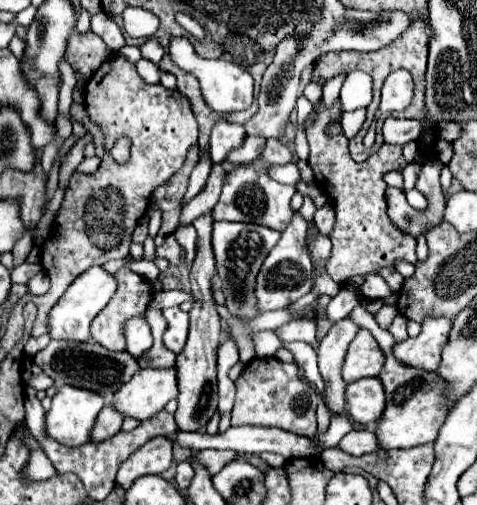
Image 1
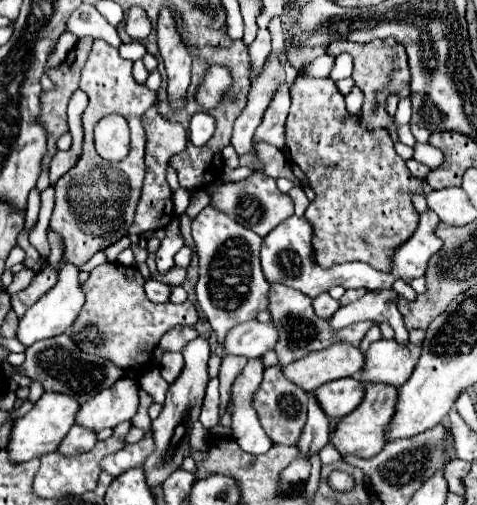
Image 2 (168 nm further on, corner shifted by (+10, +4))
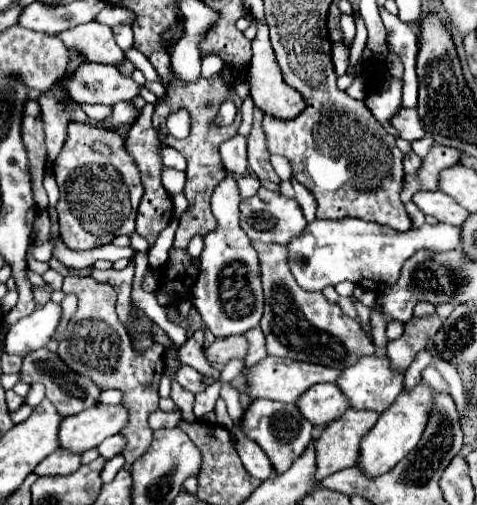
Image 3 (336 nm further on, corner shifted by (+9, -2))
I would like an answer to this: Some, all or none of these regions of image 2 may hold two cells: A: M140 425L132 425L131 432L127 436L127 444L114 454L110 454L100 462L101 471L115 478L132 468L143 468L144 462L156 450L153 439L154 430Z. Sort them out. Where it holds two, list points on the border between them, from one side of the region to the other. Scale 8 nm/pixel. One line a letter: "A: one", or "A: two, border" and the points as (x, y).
A: two, border (152, 436), (147, 433), (136, 442), (127, 444)

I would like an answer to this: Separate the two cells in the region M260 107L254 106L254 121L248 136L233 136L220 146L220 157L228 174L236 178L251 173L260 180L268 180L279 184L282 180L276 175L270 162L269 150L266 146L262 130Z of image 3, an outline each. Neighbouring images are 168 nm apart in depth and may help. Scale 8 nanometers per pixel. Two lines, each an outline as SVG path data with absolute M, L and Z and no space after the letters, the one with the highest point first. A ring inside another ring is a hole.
M254 106L254 121L251 132L246 136L249 173L260 180L279 184L282 180L280 176L276 175L270 162L270 154L262 130L262 116L264 116L264 112L260 111L260 107Z
M233 136L220 146L220 157L228 174L236 178L249 173L246 136Z

